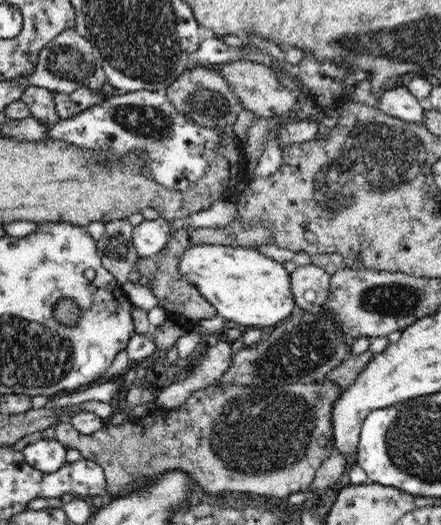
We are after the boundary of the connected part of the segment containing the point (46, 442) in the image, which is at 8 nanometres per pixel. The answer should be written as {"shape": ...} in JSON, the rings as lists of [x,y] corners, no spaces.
{"shape":[[[42,439],[28,444],[24,449],[26,463],[46,473],[53,472],[66,463],[67,447],[55,439]]]}

